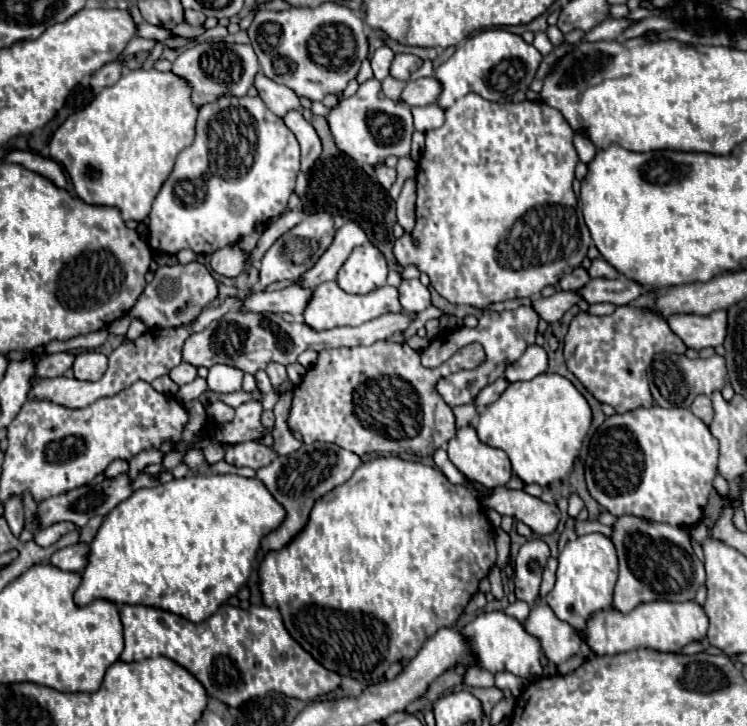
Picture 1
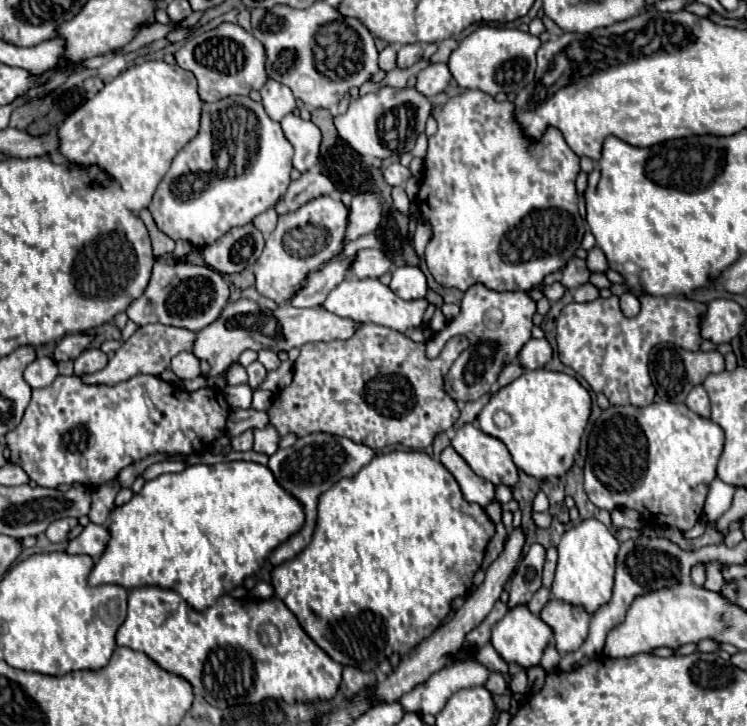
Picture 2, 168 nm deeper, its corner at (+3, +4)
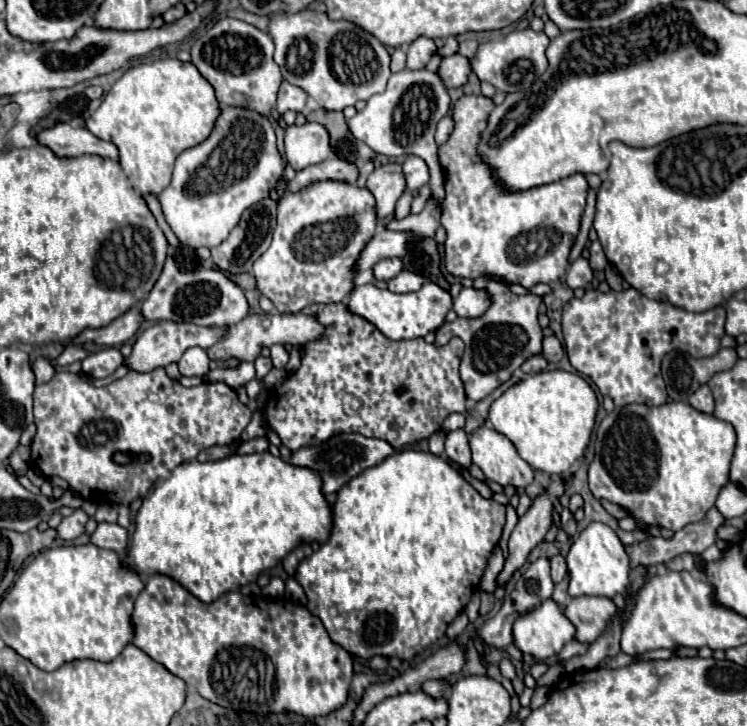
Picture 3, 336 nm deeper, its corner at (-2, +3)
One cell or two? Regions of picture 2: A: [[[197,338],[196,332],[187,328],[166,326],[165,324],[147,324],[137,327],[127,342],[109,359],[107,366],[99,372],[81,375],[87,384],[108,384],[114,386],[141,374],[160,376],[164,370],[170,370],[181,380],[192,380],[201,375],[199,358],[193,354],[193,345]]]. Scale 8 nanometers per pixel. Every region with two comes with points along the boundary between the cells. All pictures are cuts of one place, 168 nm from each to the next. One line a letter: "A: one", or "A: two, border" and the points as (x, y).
A: two, border (191, 351), (179, 351), (170, 360), (169, 367)

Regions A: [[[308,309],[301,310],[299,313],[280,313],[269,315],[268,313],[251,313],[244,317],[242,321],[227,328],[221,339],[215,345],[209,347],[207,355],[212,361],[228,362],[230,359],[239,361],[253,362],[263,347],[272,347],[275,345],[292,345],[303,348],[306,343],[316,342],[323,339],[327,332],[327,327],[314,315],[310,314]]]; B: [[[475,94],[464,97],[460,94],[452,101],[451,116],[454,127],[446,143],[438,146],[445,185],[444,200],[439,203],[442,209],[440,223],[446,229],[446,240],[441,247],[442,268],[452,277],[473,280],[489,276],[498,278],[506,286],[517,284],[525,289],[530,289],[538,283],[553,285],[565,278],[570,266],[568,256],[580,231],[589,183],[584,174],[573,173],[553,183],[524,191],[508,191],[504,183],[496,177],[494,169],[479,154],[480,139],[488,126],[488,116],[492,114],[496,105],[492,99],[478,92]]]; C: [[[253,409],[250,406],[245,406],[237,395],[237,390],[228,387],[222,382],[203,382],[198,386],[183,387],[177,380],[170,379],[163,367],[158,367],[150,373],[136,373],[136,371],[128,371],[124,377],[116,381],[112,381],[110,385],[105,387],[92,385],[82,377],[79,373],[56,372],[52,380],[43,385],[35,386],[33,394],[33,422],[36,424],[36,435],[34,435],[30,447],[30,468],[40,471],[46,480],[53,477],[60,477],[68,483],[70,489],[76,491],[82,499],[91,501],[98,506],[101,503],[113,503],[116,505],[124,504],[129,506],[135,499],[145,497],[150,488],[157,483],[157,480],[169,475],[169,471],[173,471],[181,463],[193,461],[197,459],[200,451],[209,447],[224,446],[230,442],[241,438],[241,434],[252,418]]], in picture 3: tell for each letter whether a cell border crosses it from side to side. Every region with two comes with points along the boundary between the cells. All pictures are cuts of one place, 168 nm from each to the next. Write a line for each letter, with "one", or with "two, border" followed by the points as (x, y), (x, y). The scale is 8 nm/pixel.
A: one
B: one
C: one

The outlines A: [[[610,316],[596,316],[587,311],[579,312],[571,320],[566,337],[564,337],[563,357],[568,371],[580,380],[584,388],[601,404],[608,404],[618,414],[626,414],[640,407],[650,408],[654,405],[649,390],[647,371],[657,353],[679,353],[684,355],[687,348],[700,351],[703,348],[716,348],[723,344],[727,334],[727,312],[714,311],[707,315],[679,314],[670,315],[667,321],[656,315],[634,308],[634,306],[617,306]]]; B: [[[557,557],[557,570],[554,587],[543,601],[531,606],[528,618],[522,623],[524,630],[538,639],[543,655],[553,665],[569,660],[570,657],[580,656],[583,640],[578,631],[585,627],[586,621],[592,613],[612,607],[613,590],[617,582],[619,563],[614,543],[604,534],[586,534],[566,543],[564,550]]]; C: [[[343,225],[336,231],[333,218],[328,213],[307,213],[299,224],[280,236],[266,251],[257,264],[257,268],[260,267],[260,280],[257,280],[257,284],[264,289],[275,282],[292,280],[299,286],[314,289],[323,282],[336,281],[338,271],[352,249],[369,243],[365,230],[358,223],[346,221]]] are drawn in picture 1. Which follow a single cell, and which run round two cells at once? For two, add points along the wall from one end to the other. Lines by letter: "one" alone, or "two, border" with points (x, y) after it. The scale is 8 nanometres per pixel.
A: two, border (667, 321), (669, 329), (687, 347)
B: two, border (542, 601), (560, 618), (577, 631)
C: two, border (337, 231), (329, 246), (296, 281)

